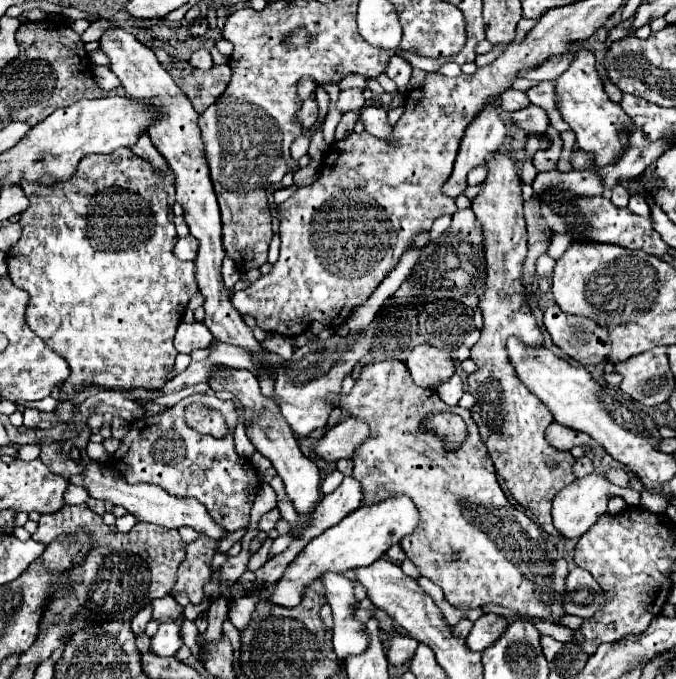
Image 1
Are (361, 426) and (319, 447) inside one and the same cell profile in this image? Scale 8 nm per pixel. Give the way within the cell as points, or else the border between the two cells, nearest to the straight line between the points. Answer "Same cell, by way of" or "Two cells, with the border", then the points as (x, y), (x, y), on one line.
Same cell, by way of (342, 444)

